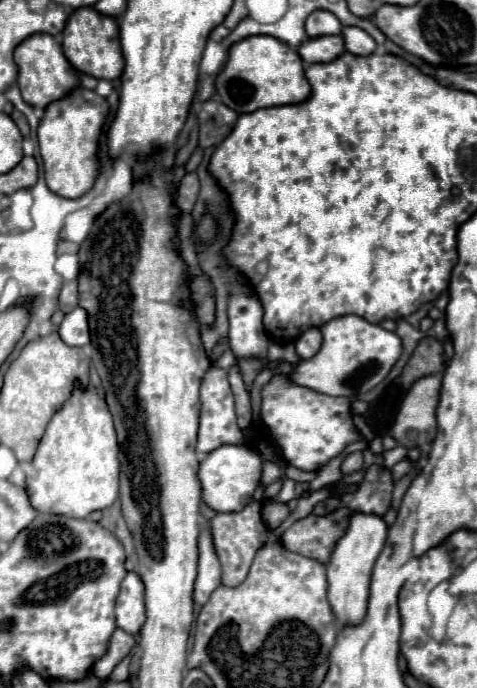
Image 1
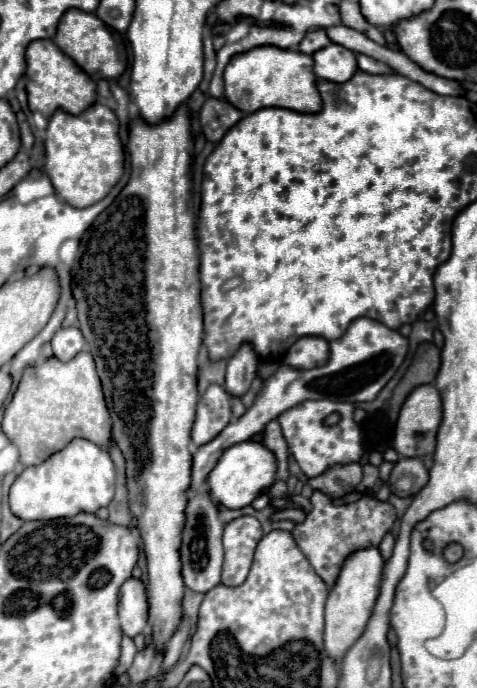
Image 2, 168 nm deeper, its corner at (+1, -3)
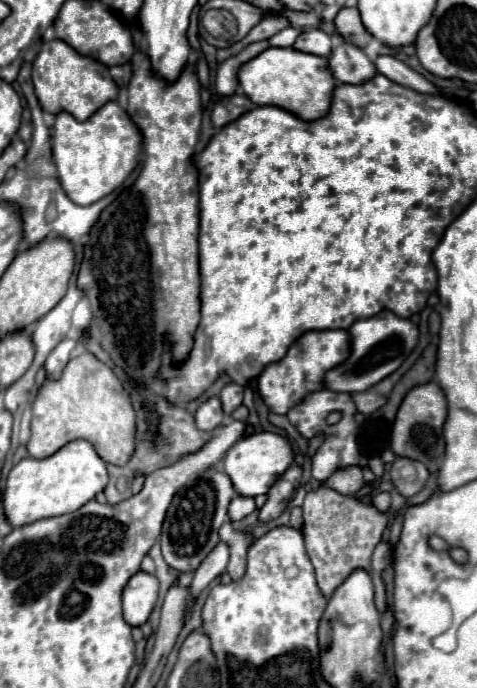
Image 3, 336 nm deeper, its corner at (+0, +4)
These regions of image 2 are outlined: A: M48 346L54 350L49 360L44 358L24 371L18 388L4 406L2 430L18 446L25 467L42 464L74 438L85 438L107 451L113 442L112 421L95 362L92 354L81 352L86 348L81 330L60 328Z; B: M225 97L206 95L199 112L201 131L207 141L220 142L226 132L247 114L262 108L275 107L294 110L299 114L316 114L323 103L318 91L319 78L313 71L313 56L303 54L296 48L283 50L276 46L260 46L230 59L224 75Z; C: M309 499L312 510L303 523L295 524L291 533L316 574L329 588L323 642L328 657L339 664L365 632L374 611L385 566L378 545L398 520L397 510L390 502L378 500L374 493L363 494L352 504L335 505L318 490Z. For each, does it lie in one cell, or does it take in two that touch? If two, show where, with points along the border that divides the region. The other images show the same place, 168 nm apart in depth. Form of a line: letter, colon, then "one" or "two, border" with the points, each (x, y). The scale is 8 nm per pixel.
A: two, border (80, 352), (76, 353), (68, 361), (61, 361), (51, 354)
B: two, border (225, 97), (229, 103), (244, 115)
C: two, border (377, 547), (363, 547), (354, 551), (343, 562), (335, 581), (329, 589)

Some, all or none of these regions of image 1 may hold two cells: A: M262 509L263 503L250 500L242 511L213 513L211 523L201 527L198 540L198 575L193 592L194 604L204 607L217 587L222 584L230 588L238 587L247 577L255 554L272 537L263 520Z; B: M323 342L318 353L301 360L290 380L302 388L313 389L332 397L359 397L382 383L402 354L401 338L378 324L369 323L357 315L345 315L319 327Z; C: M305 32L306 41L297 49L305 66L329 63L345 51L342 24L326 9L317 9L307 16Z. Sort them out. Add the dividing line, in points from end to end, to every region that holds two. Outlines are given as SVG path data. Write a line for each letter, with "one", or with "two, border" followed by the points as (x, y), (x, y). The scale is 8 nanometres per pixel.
A: two, border (208, 524), (212, 547), (221, 568), (220, 581), (222, 583)
B: one
C: two, border (341, 34), (324, 35), (307, 37)

